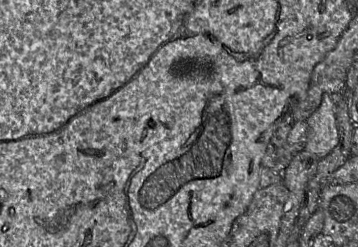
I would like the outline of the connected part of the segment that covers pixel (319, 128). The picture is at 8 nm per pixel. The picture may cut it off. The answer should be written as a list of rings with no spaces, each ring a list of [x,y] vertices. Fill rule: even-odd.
[[[324,94],[320,106],[306,122],[307,143],[303,151],[324,158],[339,143],[335,95]]]

